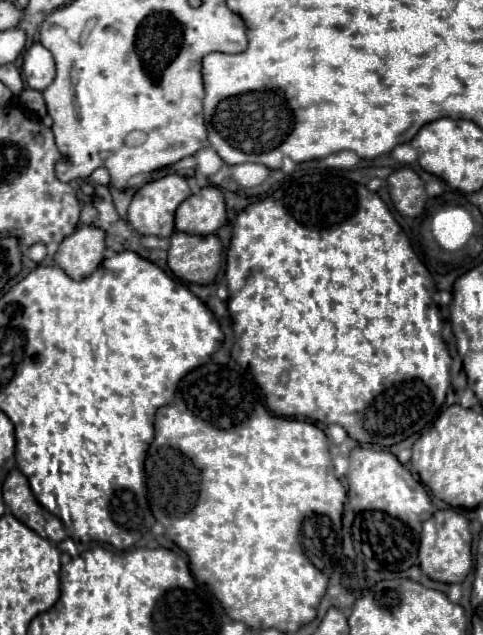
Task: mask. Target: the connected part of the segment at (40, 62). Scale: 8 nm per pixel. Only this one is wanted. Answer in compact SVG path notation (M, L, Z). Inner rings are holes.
M39 42L31 44L23 52L23 66L21 66L23 80L29 88L43 92L55 78L55 64L51 52L45 50Z

